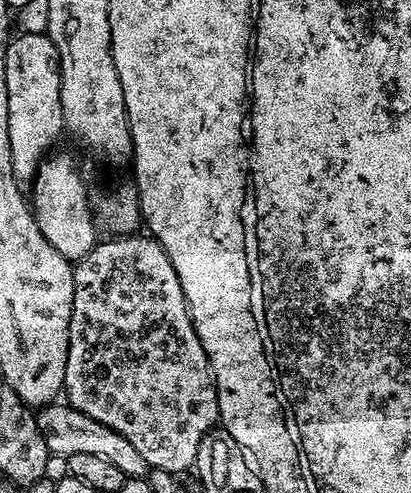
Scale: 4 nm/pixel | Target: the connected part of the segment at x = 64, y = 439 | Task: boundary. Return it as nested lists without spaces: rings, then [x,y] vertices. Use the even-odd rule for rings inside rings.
[[[53,401],[35,412],[36,424],[46,441],[49,452],[53,455],[70,456],[74,453],[91,453],[118,465],[126,477],[147,476],[150,468],[148,462],[138,454],[138,449],[126,441],[114,429],[94,421],[94,417],[86,417],[86,413],[78,413],[78,409],[68,406],[64,401]]]

